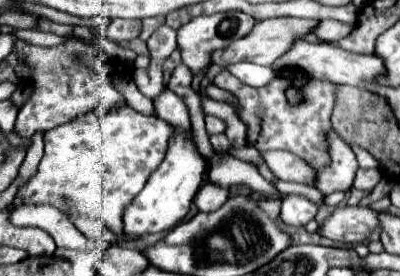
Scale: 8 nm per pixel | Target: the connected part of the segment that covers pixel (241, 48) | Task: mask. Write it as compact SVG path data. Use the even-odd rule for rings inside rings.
M274 17L274 19L260 21L260 23L254 25L254 29L246 37L236 39L236 43L230 43L226 49L214 51L212 53L212 63L220 65L220 67L226 67L230 63L250 61L250 63L256 63L256 65L270 67L278 57L282 57L286 51L290 51L296 41L300 41L306 35L314 33L314 29L318 27L318 23L320 21L316 21L316 19L298 19L298 17ZM300 33L304 33L304 37L298 37Z

